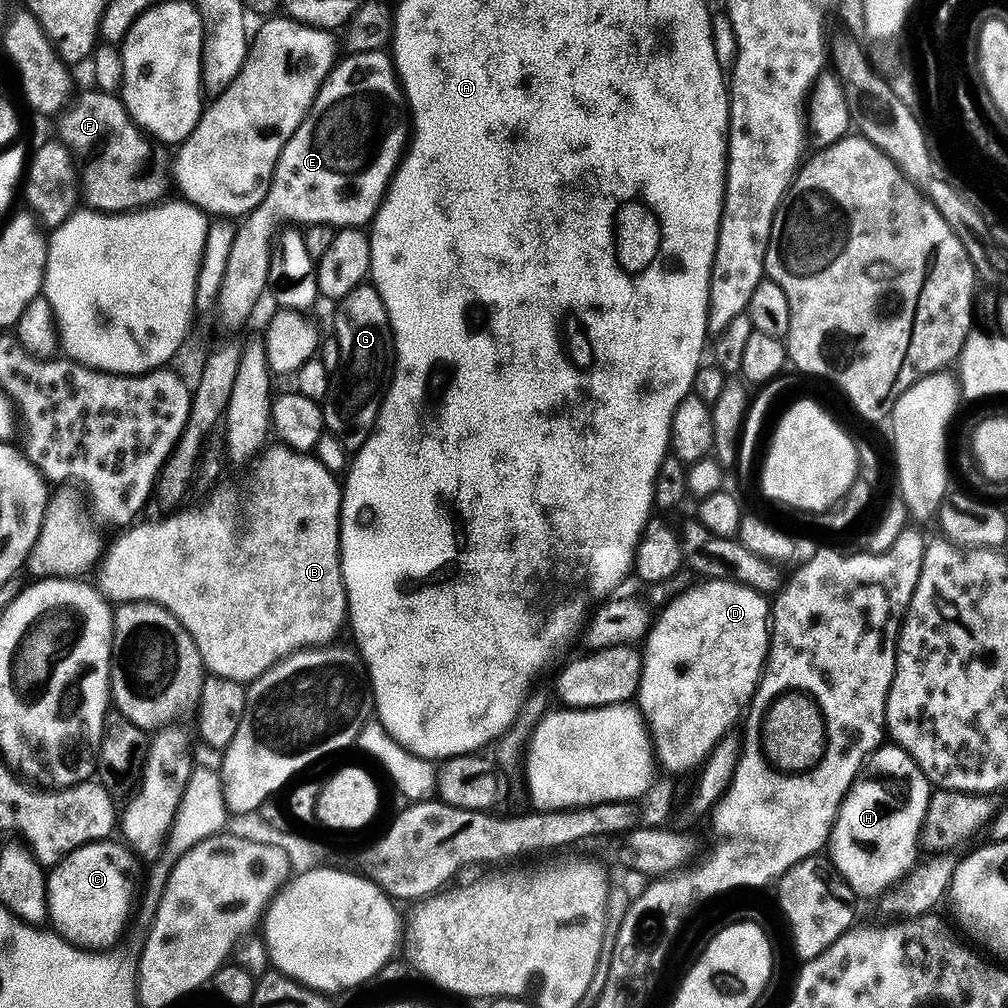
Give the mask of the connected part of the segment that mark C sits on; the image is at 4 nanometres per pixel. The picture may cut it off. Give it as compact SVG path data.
M115 839L99 840L93 844L82 846L74 850L60 864L49 871L48 875L48 917L49 923L60 939L67 940L69 944L87 949L91 946L96 950L104 950L107 944L115 940L123 941L130 928L130 921L134 916L132 899L136 892L132 889L132 860L134 856L123 843Z

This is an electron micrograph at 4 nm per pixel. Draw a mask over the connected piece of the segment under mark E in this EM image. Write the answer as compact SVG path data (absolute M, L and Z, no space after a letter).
M387 51L358 52L347 58L349 60L341 59L328 75L312 108L284 147L262 206L255 208L236 229L222 295L223 311L228 311L232 316L250 315L256 300L262 299L264 294L266 296L274 241L285 226L329 224L337 230L363 229L371 225L384 203L388 185L392 183L396 169L400 167L410 140L410 128L406 123L406 101L396 75L395 63Z

